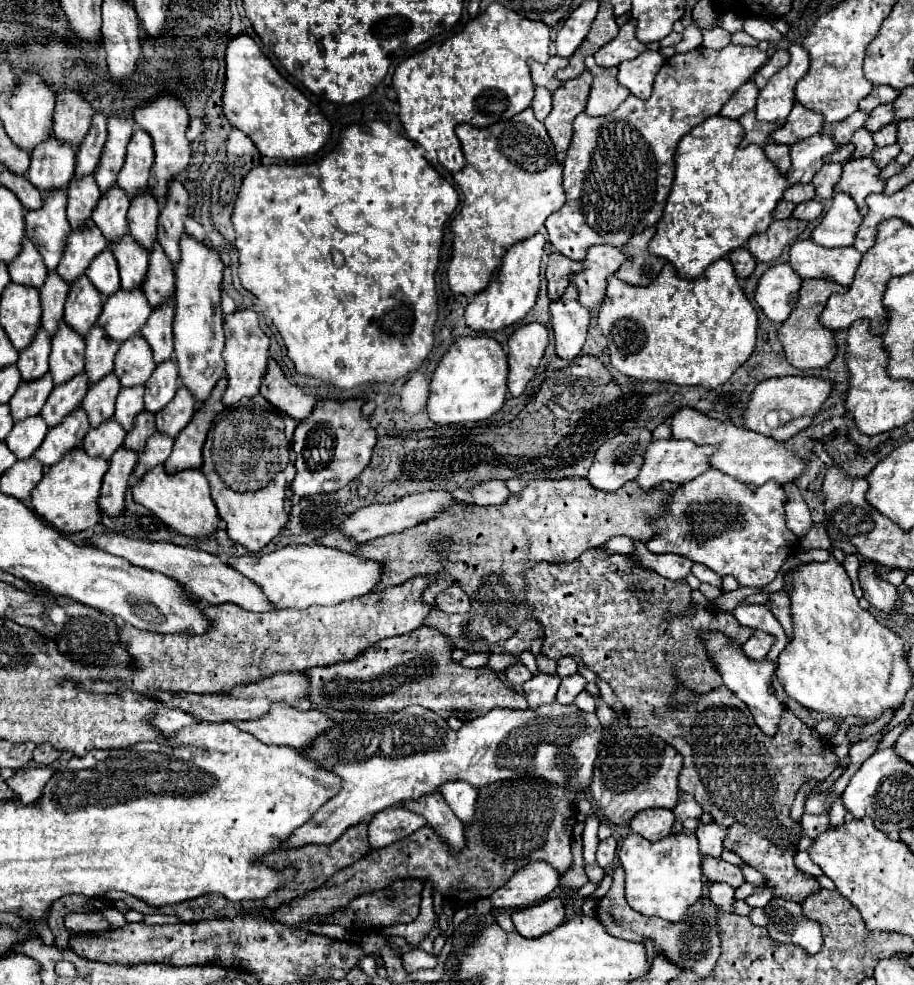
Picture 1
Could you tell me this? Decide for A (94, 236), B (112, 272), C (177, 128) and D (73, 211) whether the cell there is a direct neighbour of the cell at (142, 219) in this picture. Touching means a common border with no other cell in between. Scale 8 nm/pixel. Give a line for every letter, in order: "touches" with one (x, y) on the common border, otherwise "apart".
A: apart
B: apart
C: touches (153, 196)
D: apart

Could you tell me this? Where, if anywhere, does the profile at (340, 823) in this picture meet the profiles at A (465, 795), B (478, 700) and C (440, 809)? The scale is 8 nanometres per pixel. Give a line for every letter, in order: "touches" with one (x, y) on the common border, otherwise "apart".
A: touches (458, 780)
B: touches (386, 713)
C: touches (419, 797)

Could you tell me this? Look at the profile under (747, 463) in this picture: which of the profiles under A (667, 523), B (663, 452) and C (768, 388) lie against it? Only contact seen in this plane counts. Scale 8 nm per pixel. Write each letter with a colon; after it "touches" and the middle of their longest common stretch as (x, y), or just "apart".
A: touches (743, 481)
B: touches (698, 445)
C: touches (761, 433)

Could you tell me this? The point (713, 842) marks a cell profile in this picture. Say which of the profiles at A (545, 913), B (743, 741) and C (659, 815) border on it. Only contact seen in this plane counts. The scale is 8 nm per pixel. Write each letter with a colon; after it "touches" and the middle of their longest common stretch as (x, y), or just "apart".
A: apart
B: touches (723, 828)
C: apart

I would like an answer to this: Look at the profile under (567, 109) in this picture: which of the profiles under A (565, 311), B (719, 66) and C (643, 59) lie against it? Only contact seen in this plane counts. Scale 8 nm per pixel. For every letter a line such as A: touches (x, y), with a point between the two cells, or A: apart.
A: apart
B: touches (573, 130)
C: apart

